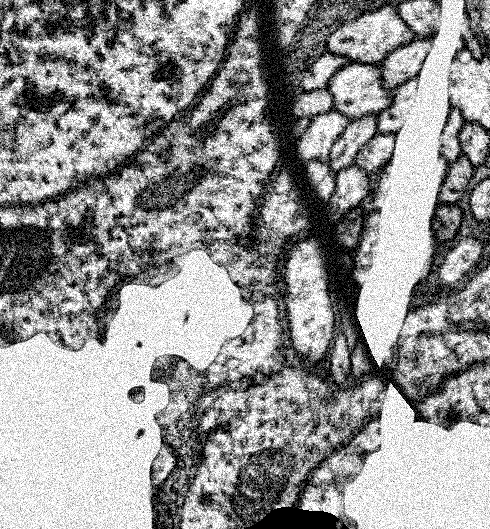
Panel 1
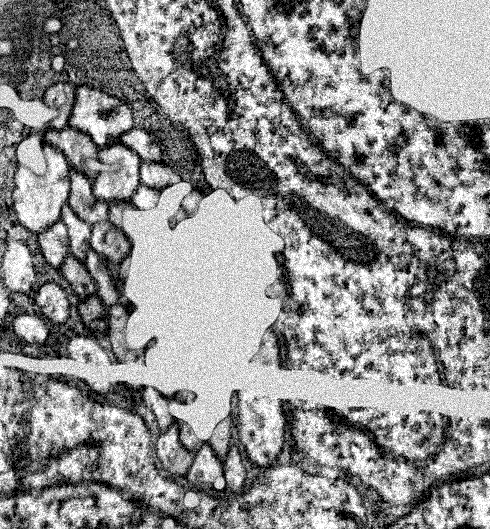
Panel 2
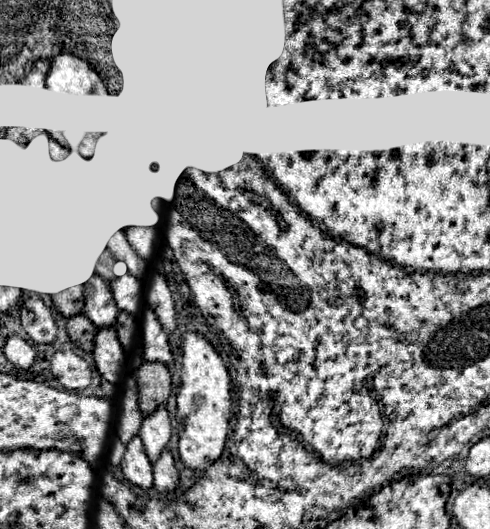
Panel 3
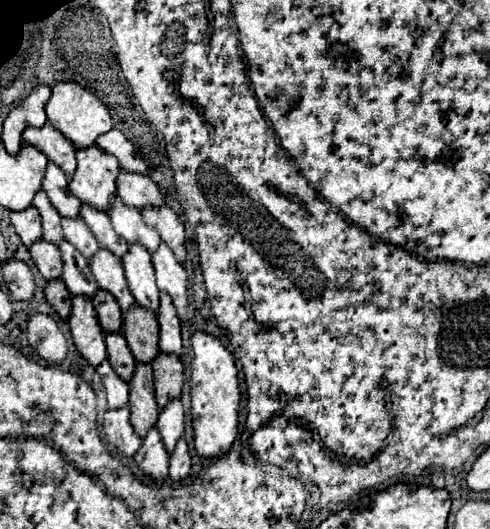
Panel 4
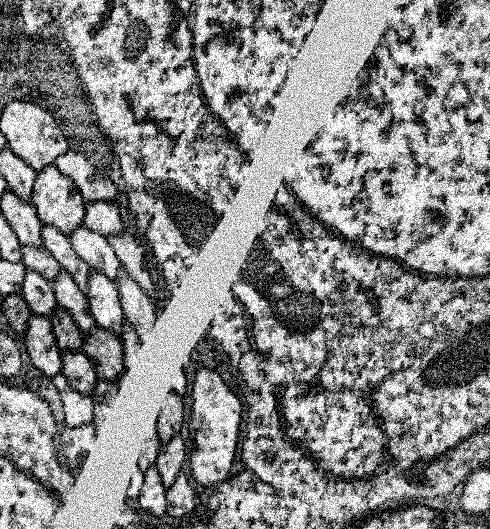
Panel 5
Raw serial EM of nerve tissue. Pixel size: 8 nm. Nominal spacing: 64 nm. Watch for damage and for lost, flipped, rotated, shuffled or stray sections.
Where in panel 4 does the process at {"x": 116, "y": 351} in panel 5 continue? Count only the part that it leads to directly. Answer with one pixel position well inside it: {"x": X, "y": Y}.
{"x": 140, "y": 329}

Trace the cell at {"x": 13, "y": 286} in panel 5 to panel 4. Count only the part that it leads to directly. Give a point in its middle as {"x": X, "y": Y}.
{"x": 46, "y": 257}

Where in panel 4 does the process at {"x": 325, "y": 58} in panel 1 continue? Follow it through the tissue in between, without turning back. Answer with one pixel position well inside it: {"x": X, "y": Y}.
{"x": 114, "y": 143}

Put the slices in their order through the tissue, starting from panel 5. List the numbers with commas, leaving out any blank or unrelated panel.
5, 3, 4, 2, 1

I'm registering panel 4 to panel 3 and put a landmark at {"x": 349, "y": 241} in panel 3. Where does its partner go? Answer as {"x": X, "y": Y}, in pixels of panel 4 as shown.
{"x": 369, "y": 228}

